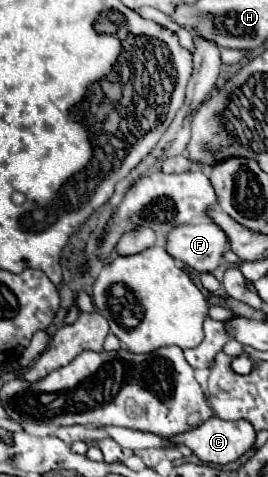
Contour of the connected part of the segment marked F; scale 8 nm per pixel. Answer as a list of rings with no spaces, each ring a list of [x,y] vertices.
[[[212,221],[180,225],[168,233],[166,251],[188,267],[210,273],[214,271],[228,247],[226,233]]]

